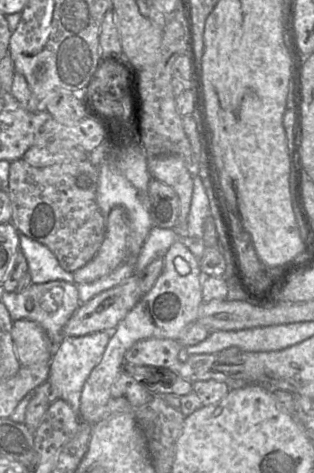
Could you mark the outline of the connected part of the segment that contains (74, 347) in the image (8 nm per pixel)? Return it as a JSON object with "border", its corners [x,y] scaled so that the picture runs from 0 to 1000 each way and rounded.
{"border":[[[315,700],[268,710],[204,712],[172,738],[153,803],[182,825],[188,844],[210,848],[252,875],[264,816],[290,784],[315,770],[357,700]]]}

